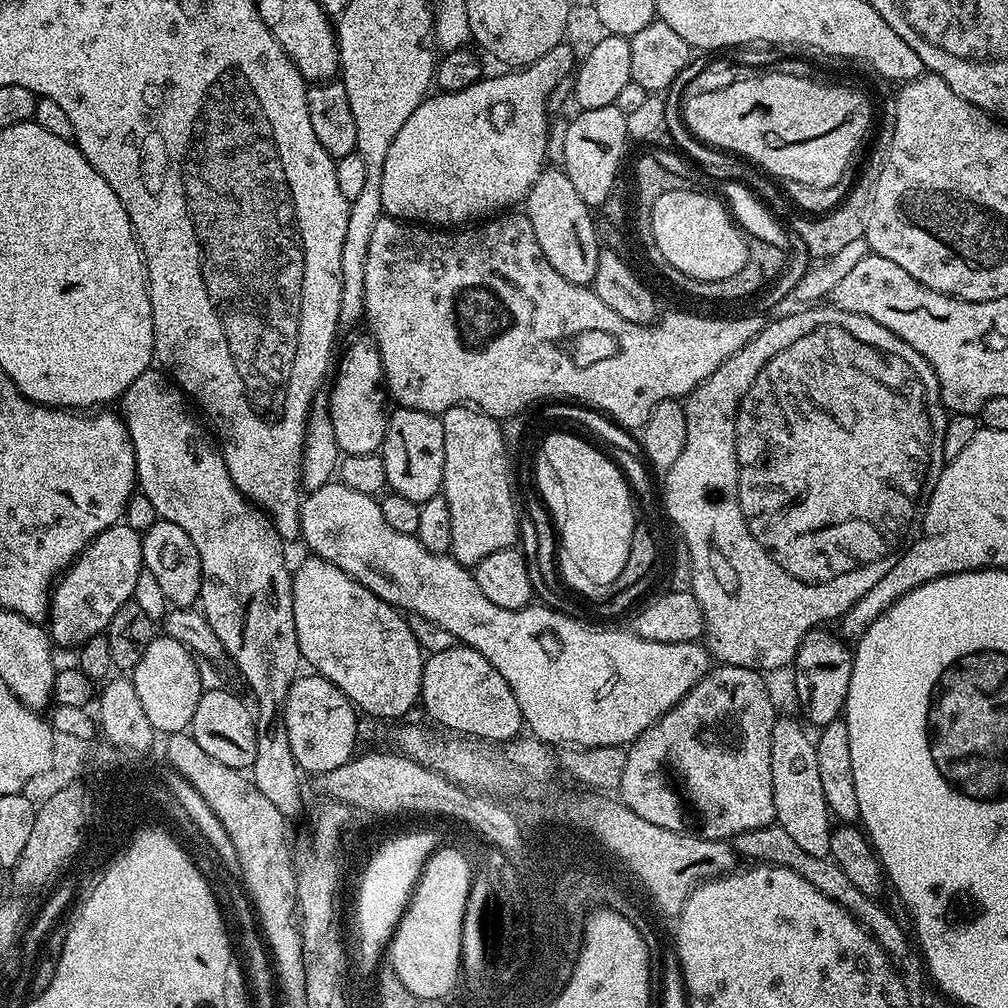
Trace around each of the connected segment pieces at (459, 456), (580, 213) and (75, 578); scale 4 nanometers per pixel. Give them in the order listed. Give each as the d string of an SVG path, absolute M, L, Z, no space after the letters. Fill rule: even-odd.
M457 406L445 410L442 414L442 419L444 421L444 433L446 434L446 462L444 463L442 494L446 498L446 506L450 506L450 538L452 539L450 555L462 565L475 566L478 562L482 562L482 558L486 558L486 554L494 554L494 550L513 547L518 540L521 517L519 515L516 516L516 500L512 497L512 472L508 469L510 455L504 445L501 421L497 420L496 417L486 415L485 412L480 411L475 406Z
M545 167L534 186L530 186L522 208L530 226L534 226L534 238L538 238L542 254L546 254L546 262L550 262L550 266L554 266L566 282L591 285L602 251L601 241L597 237L597 221L588 204L582 202L578 190L574 190L574 182L570 182L563 167Z
M123 522L102 530L93 538L87 548L80 551L79 556L64 569L62 575L55 581L50 593L50 639L53 645L64 648L79 649L81 644L94 634L92 628L92 616L97 616L100 622L106 622L114 618L118 606L129 603L134 594L134 586L138 586L138 574L145 571L144 555L142 554L141 533L134 531L129 524Z

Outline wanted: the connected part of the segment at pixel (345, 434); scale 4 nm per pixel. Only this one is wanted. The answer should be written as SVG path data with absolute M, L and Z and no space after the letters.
M371 339L368 340L356 340L352 345L349 346L348 349L345 350L344 353L339 353L338 362L340 358L340 365L335 365L334 368L334 376L336 372L336 381L332 384L332 392L329 391L327 393L328 398L328 413L330 414L330 422L334 426L334 438L336 439L336 445L341 450L341 453L344 454L370 454L371 452L379 453L380 446L384 442L384 435L386 434L386 426L388 425L388 414L389 409L387 407L384 408L384 400L386 401L386 392L382 387L384 383L384 371L382 370L382 366L380 365L380 357L374 347L373 341Z

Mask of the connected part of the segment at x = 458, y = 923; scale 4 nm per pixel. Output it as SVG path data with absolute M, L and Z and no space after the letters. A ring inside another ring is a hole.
M445 846L433 851L420 871L416 890L390 941L390 972L400 979L400 988L405 988L418 999L438 999L453 991L450 986L442 986L438 976L434 978L434 970L461 968L460 943L463 940L464 895L467 887L468 870L464 860Z

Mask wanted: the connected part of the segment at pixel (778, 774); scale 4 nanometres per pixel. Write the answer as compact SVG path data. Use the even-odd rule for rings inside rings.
M784 715L777 717L771 731L771 786L777 825L808 854L827 857L834 826L819 781L815 741L794 719Z

